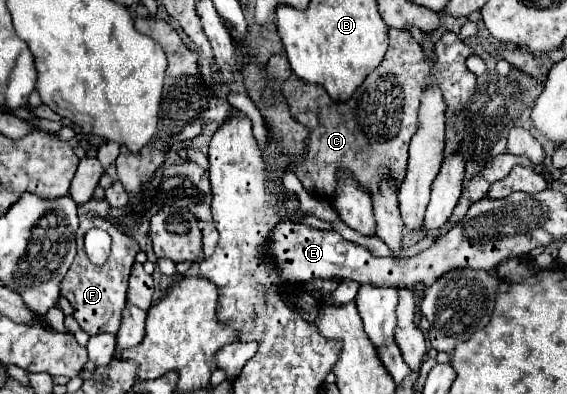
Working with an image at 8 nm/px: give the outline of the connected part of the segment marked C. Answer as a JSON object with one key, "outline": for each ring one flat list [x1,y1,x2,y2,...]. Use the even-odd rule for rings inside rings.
{"outline":[[389,30,389,50,383,62,365,78,357,92,343,104,333,104,329,96,317,84,307,84,299,80,285,56,271,56,265,72,269,82,277,82,281,98,287,102,291,116,303,124,309,132,305,144,305,156,301,166,291,170,301,180,307,192,333,200,337,188,337,174,341,170,351,172,351,176,365,188,371,196,377,194,379,184,387,178,389,184,399,190,405,180,407,170,407,148,409,140,417,132,417,114,421,106,421,94,429,86,437,86,443,92,447,104,447,130,445,142,457,136,455,118,461,110,467,110,469,100,479,90,475,74,465,66,465,60,473,56,473,48,465,44,455,32,443,32,441,40,433,48,435,60,425,56,425,50,413,40,407,30],[383,170,387,172,383,174]]}

